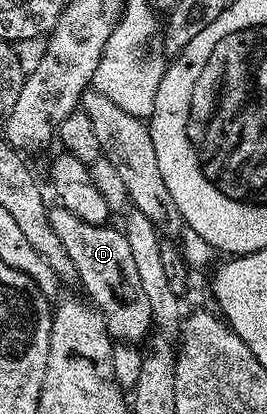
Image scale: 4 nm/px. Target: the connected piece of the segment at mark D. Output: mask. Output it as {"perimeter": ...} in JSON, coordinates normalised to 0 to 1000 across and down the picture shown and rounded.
{"perimeter":[[[221,500],[184,502],[180,527],[202,568],[217,568],[217,587],[247,597],[247,616],[277,635],[296,686],[315,686],[330,705],[326,725],[390,763],[404,802],[449,829],[536,826],[577,795],[569,754],[461,560],[446,551],[416,553],[404,539],[322,539],[322,529],[292,529],[292,519],[262,519],[262,510]]]}

